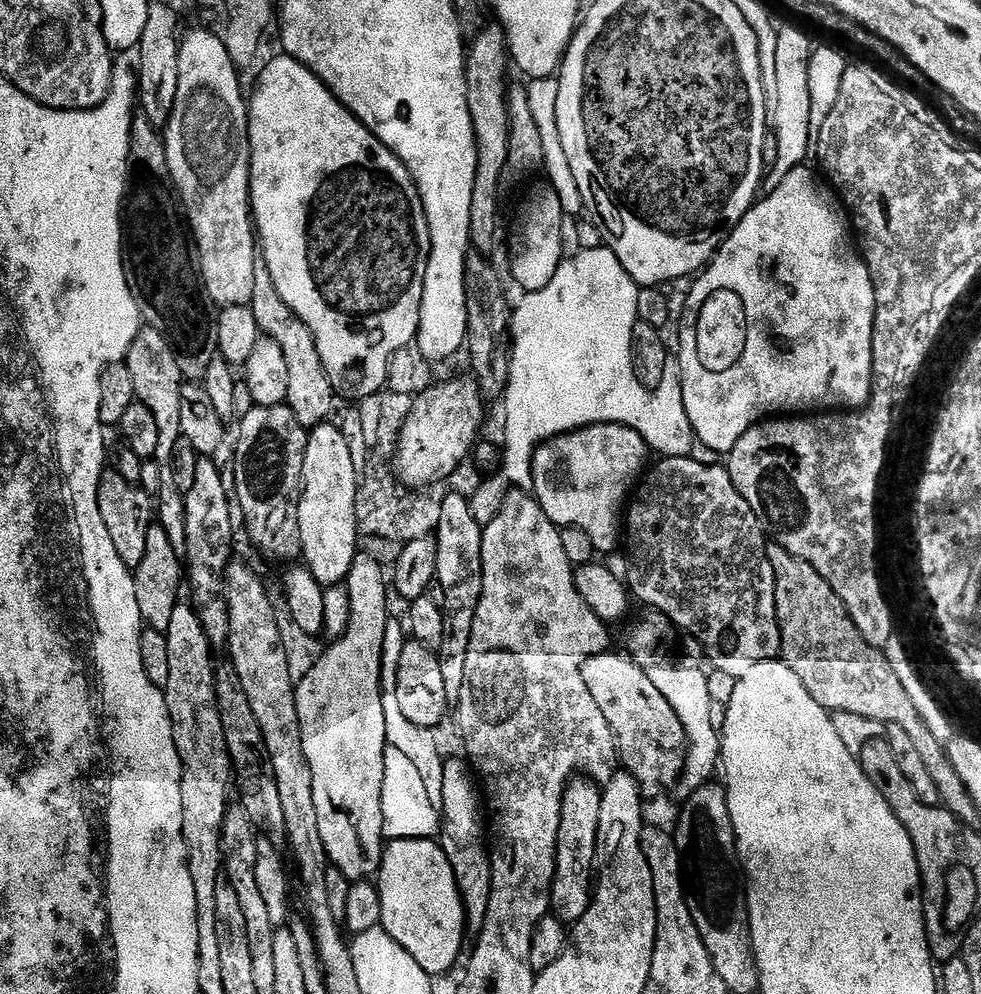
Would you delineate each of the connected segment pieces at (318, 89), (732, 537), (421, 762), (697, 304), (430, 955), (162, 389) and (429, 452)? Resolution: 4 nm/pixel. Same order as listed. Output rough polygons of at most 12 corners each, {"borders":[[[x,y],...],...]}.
{"borders":[[[293,56],[250,92],[250,203],[337,397],[415,341],[410,170]],[[651,465],[627,587],[739,678],[780,656],[765,533],[727,467]],[[389,623],[380,659],[389,748],[406,754],[442,806],[442,770],[432,729],[398,710],[398,658],[405,629]],[[782,178],[691,281],[682,402],[731,452],[872,399],[874,286]],[[432,838],[391,841],[380,927],[428,976],[450,971],[466,925]],[[144,326],[126,363],[136,400],[154,414],[158,524],[186,550],[184,495],[172,456],[181,443],[184,375],[172,347]],[[475,379],[415,397],[394,457],[431,489],[473,455],[486,400]]]}

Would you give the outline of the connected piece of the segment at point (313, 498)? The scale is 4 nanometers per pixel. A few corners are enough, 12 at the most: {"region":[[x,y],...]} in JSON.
{"region":[[332,422],[308,432],[303,563],[343,585],[358,555],[354,458]]}

